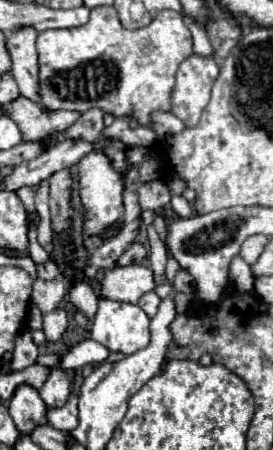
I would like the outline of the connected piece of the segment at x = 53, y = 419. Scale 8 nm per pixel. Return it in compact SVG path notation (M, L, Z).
M70 394L70 398L66 400L64 406L60 408L48 408L46 412L46 420L50 426L54 426L56 430L62 430L62 432L72 432L74 426L78 424L78 396L76 394Z

